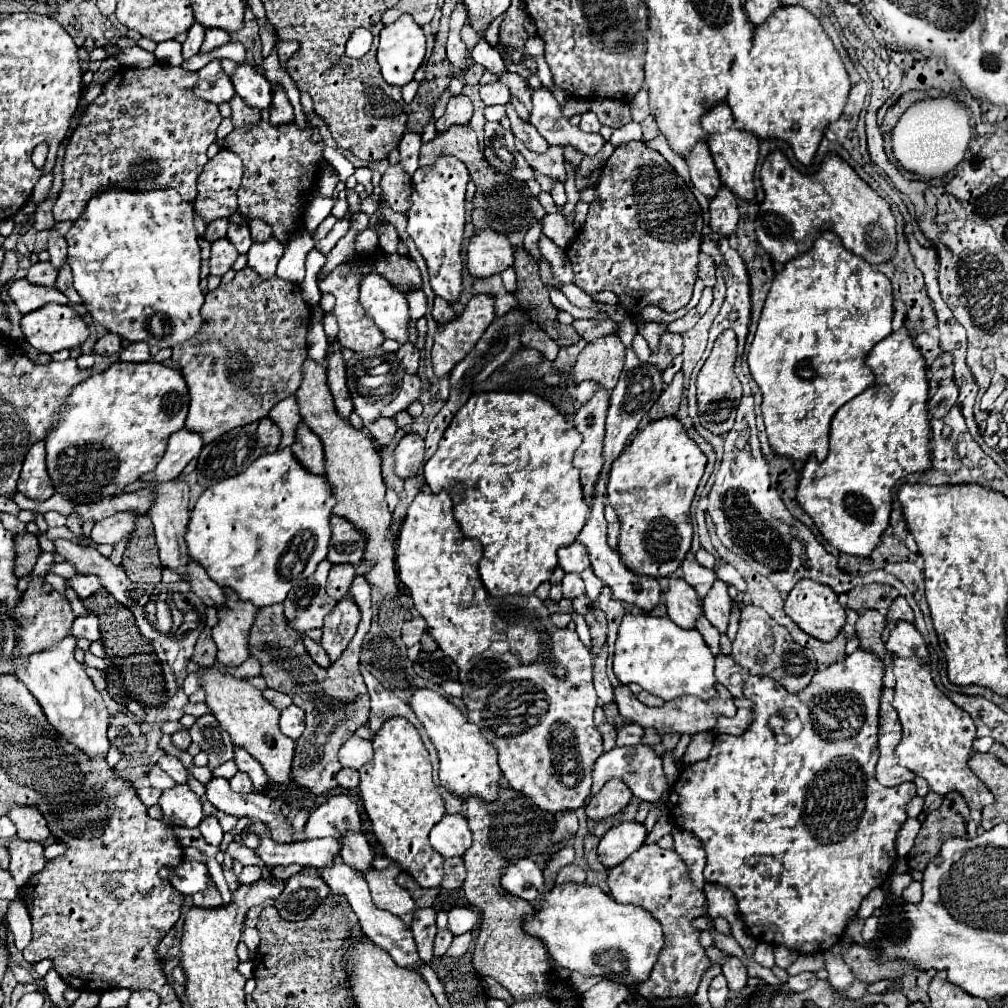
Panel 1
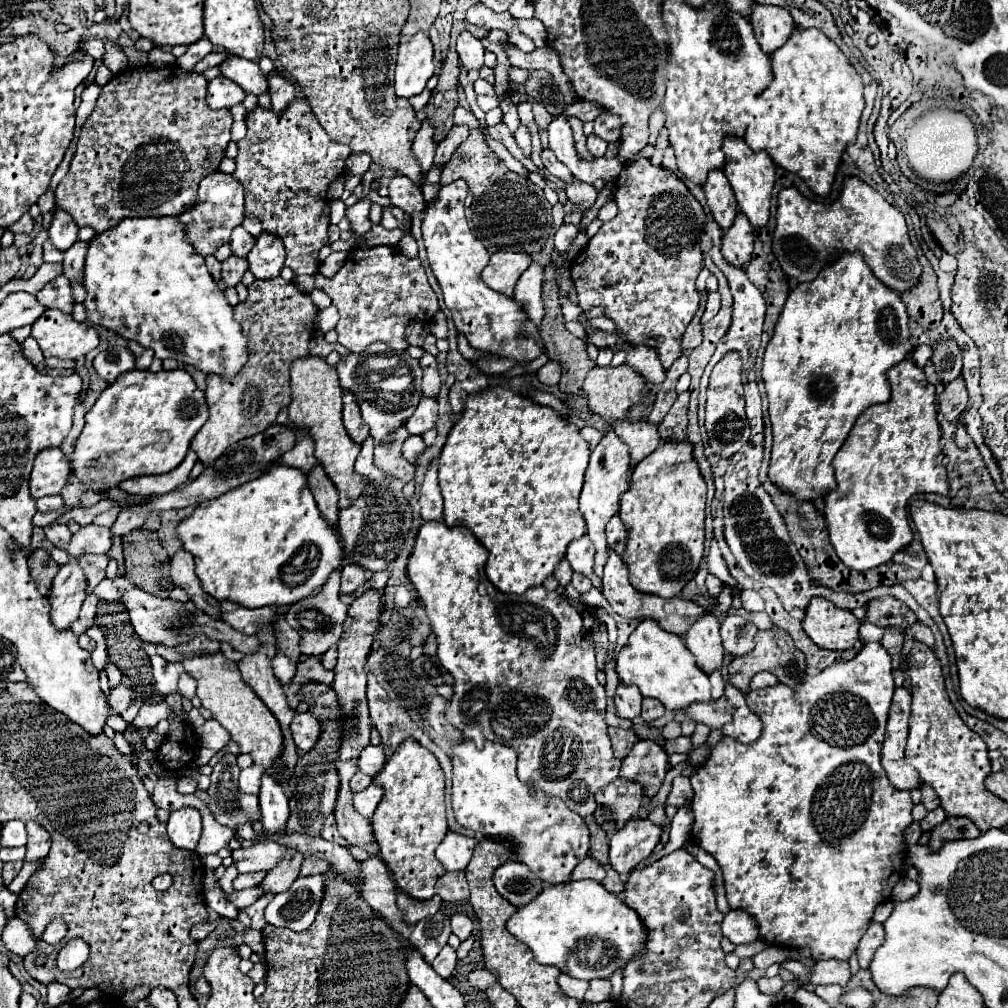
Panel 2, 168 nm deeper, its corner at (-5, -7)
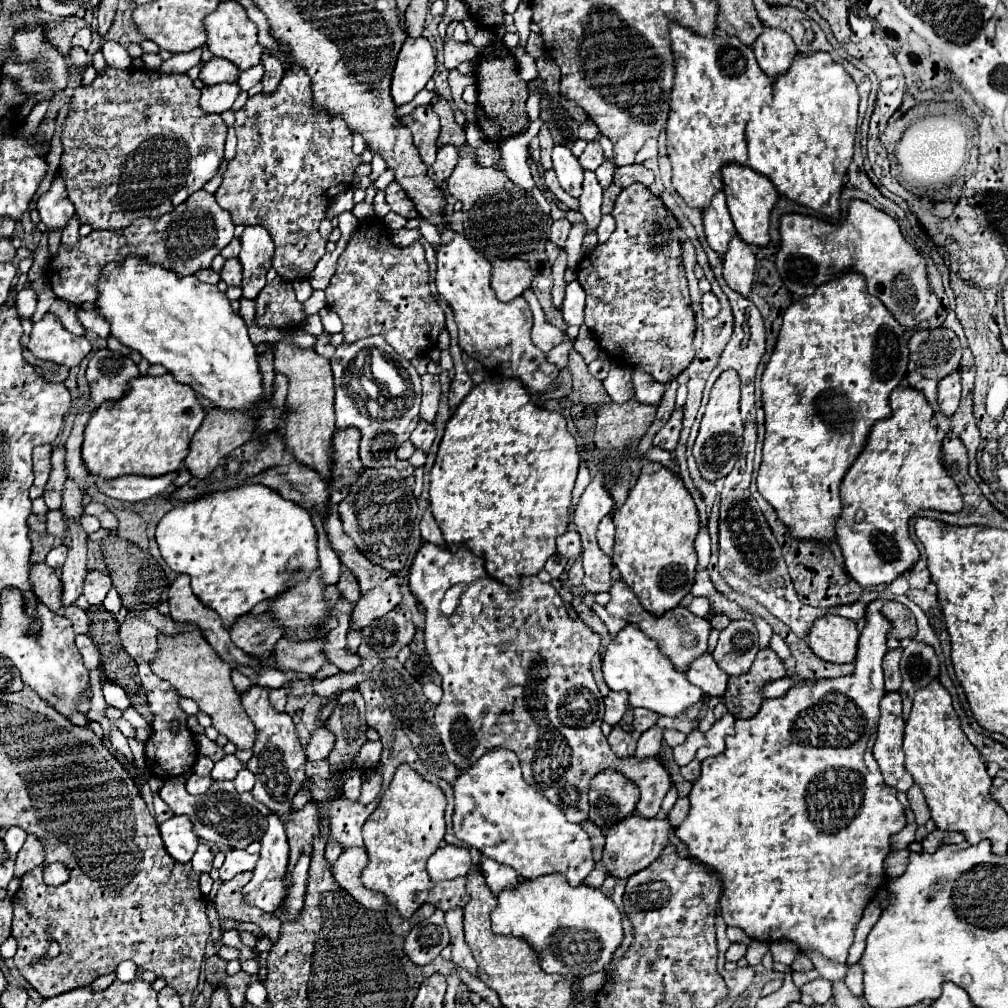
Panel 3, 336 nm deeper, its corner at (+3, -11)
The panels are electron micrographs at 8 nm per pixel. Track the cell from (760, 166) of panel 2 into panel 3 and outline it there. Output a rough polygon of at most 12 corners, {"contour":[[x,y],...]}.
{"contour":[[724,164],[724,194],[738,236],[766,246],[778,200],[768,176]]}

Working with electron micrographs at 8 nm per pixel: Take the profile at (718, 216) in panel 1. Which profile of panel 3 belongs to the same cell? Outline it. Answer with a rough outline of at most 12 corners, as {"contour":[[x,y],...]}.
{"contour":[[734,236],[722,256],[726,284],[742,296],[752,288],[756,258]]}

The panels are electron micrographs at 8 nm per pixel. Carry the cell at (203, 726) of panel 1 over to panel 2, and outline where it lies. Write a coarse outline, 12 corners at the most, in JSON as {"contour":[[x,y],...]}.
{"contour":[[234,754],[214,766],[208,808],[234,832],[260,820],[258,796],[238,792]]}

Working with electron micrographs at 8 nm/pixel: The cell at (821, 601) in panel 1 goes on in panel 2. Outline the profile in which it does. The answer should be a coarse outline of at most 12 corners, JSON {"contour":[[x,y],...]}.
{"contour":[[812,598],[802,626],[826,650],[850,650],[860,620]]}

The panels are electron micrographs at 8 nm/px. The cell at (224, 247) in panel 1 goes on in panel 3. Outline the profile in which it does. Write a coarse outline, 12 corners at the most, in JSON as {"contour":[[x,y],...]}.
{"contour":[[226,260],[220,278],[228,286],[240,286],[240,260]]}

